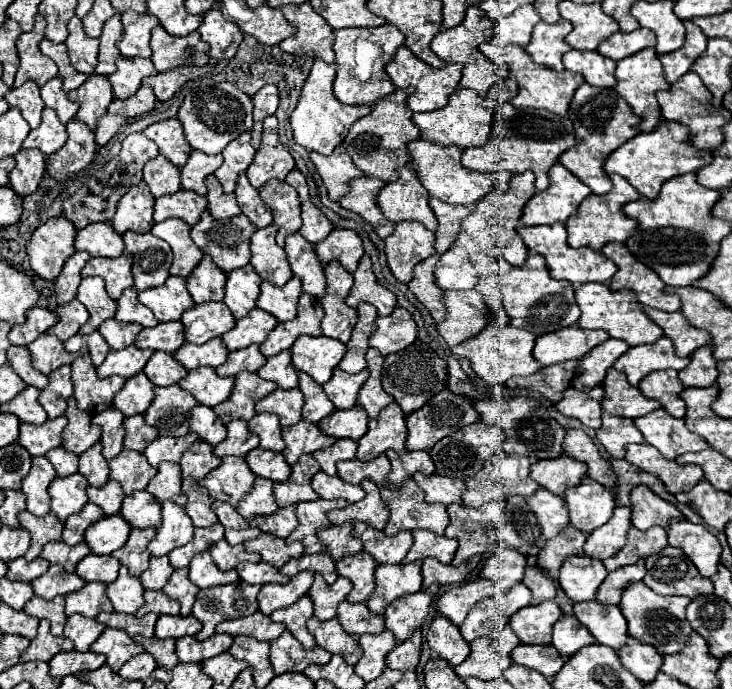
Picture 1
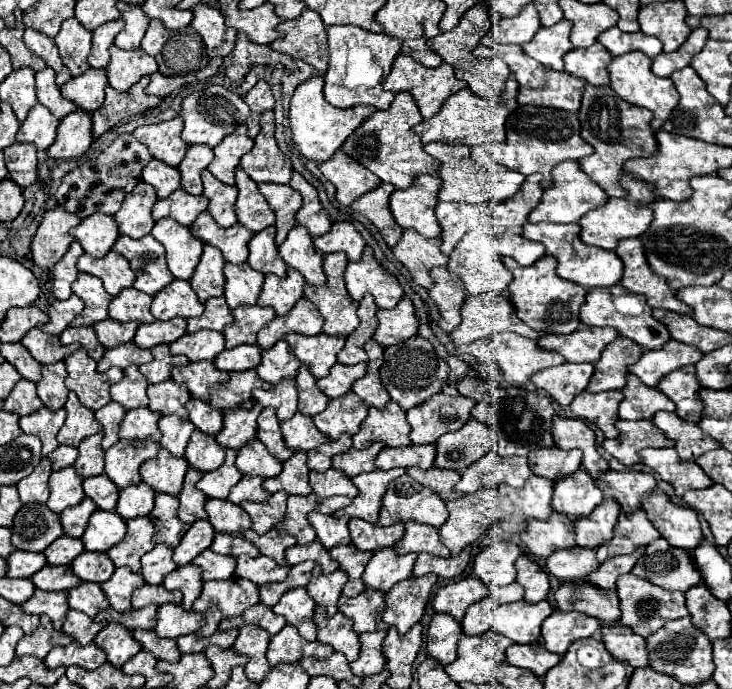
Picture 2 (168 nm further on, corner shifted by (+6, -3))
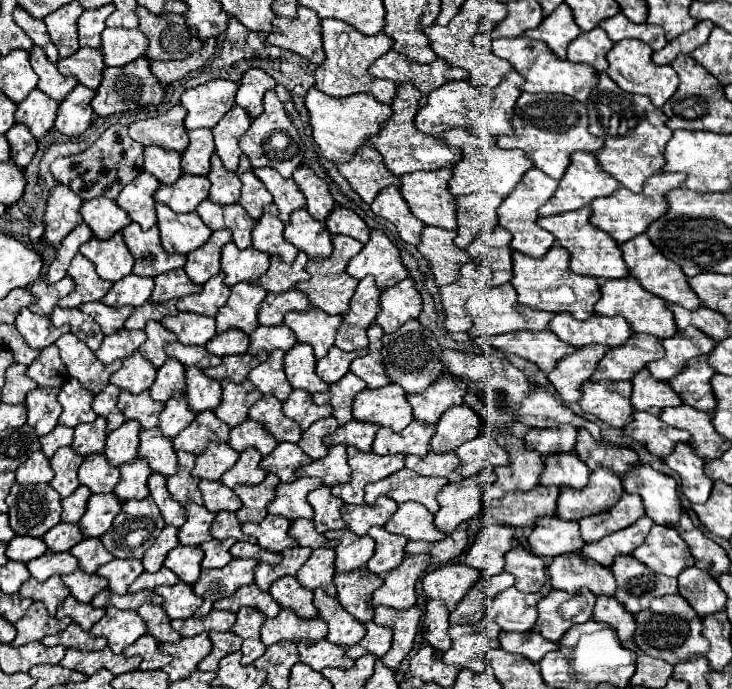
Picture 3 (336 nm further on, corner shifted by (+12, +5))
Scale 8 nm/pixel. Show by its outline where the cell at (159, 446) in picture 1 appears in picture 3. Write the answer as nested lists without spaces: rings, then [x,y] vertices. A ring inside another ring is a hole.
[[[176,397],[164,403],[158,427],[164,437],[176,437],[184,427],[192,423],[192,419],[194,415],[192,411],[188,411],[188,403],[184,403],[184,397]]]

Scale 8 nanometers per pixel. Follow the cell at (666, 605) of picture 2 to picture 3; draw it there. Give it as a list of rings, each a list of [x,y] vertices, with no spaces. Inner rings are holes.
[[[618,555],[614,559],[612,573],[618,585],[616,599],[634,615],[648,609],[652,599],[678,593],[678,583],[674,577],[648,571],[648,567],[632,559],[632,555]]]

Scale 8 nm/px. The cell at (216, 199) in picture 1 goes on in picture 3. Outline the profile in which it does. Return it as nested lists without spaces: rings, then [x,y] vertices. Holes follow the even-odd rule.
[[[212,155],[210,161],[212,161],[212,169],[208,173],[208,179],[210,179],[212,187],[210,187],[208,199],[222,207],[236,203],[240,197],[240,189],[242,189],[240,179],[236,177],[236,173],[230,173],[224,169],[218,155]]]

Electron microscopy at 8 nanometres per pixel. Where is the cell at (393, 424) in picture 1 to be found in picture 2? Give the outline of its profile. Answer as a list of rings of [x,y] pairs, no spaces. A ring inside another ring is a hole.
[[[388,401],[384,409],[370,407],[360,431],[352,439],[356,449],[370,447],[374,441],[384,441],[388,447],[406,447],[412,443],[406,413],[394,401]]]

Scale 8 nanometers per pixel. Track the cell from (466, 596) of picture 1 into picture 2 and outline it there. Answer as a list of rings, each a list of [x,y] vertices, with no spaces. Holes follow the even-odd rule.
[[[464,577],[440,587],[432,599],[432,607],[436,613],[448,613],[456,621],[462,621],[466,609],[488,593],[490,589],[486,587],[486,583],[482,583],[482,579]]]

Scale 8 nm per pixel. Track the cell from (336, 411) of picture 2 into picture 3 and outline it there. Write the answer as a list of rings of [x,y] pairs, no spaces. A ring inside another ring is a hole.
[[[348,373],[338,383],[330,385],[330,391],[326,395],[314,395],[312,399],[316,405],[330,403],[334,407],[332,415],[336,417],[336,421],[340,425],[346,425],[352,419],[352,401],[354,401],[356,393],[360,393],[364,387],[366,387],[366,383],[362,379]]]

